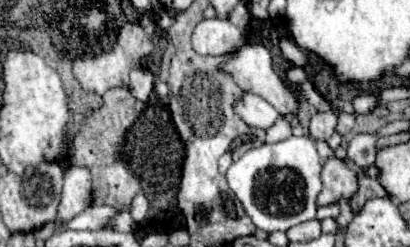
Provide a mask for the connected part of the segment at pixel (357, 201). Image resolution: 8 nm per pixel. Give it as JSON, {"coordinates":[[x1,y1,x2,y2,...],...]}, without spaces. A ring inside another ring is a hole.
{"coordinates":[[360,175,360,177,358,177,358,185,360,185,360,189,358,189,358,191,352,195,352,199,350,199,350,207,352,207,354,213,360,213,362,207,364,207,364,203,366,203,368,199,388,197,386,189,378,183,378,179,372,179,372,177,368,177,368,175]]}

